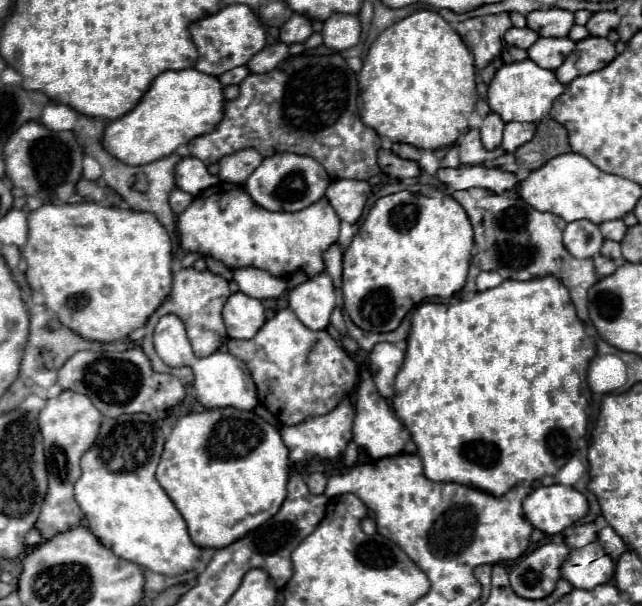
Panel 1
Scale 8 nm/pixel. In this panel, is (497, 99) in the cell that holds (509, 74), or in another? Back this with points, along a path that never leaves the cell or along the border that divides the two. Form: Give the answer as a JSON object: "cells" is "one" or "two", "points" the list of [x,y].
{"cells":"one","points":[[506,96]]}

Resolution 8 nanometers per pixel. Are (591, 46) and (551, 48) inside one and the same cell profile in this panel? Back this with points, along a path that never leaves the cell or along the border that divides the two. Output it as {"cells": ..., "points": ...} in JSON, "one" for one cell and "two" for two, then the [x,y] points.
{"cells":"two","points":[[555,71],[576,48],[576,42]]}

